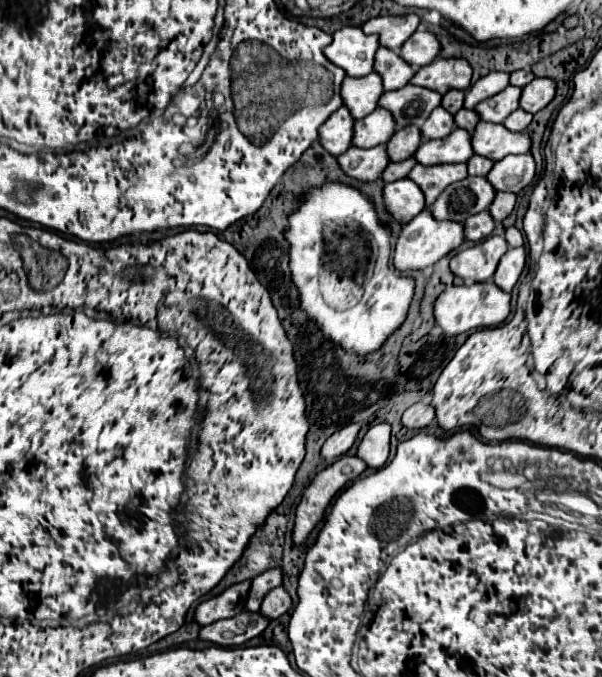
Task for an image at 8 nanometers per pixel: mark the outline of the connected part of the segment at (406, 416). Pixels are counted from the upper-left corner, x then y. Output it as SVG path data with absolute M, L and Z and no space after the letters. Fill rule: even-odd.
M412 404L402 414L402 426L404 428L424 428L434 420L434 408L430 404Z

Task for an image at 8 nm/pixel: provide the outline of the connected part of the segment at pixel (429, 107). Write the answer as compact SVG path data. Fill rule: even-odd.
M406 84L400 90L384 92L378 100L378 106L392 114L396 130L400 130L410 124L422 126L422 122L426 122L426 118L440 104L440 100L442 96L438 96L434 90Z

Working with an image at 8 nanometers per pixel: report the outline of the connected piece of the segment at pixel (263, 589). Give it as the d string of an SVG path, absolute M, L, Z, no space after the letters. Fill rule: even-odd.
M274 568L274 570L268 570L268 572L256 576L252 580L252 586L250 586L250 592L248 592L248 602L246 602L244 610L246 612L258 612L260 604L264 600L264 594L278 588L280 584L282 584L282 570L280 568Z

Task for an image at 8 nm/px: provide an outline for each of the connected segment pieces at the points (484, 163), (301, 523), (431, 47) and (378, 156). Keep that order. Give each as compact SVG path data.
M472 156L466 164L468 164L468 176L486 176L494 162L490 162L484 156Z
M344 456L316 474L312 484L304 490L304 496L296 508L296 524L292 532L296 546L302 546L314 526L324 518L324 512L334 494L348 482L356 480L364 470L366 464L358 456Z
M416 30L404 44L400 50L400 56L404 62L408 62L414 68L426 66L430 64L440 52L440 44L436 40L434 34L430 34L428 30Z
M384 144L368 150L352 146L350 150L346 150L346 154L338 156L338 166L342 168L342 172L360 182L374 182L376 178L380 178L388 162L390 160Z

